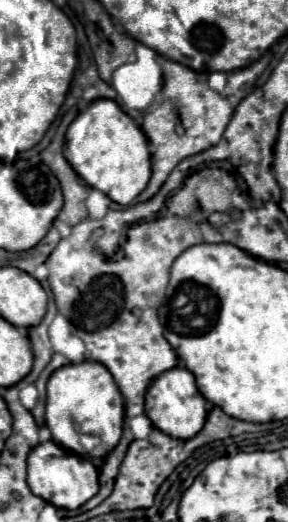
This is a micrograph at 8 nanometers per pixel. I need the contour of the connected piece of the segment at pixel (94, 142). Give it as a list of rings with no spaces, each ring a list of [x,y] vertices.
[[[112,99],[90,103],[88,109],[70,123],[66,131],[64,157],[90,187],[100,189],[120,205],[128,205],[136,199],[146,189],[152,175],[146,135]]]

